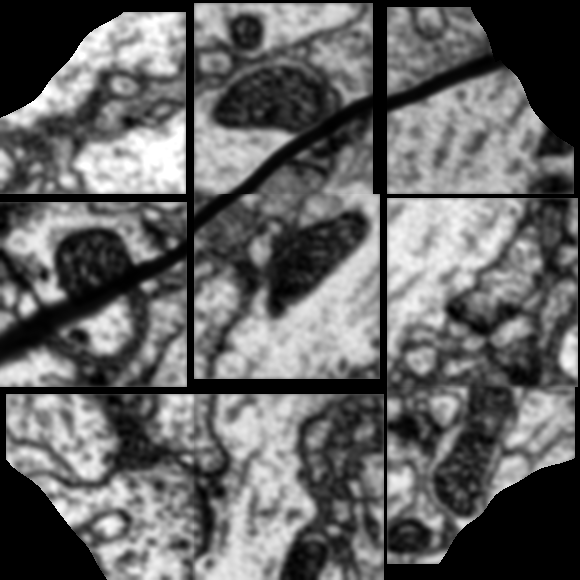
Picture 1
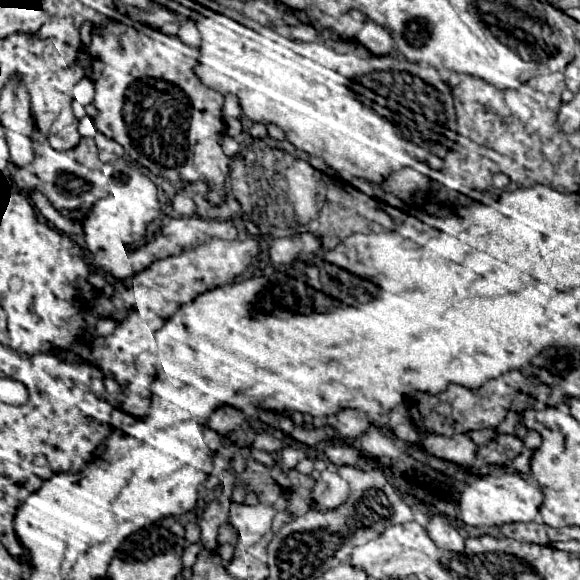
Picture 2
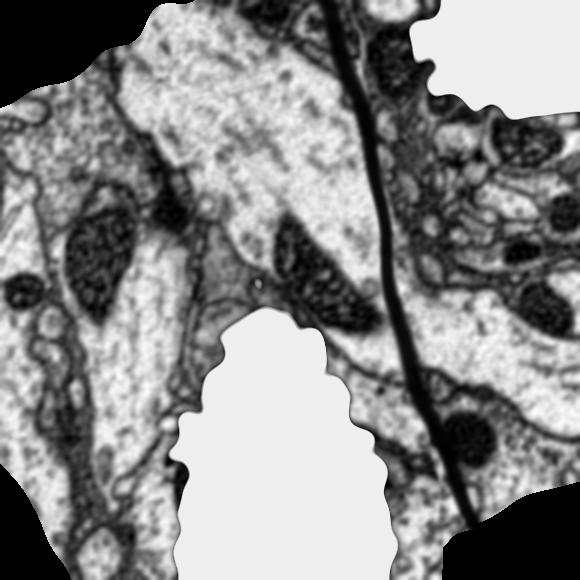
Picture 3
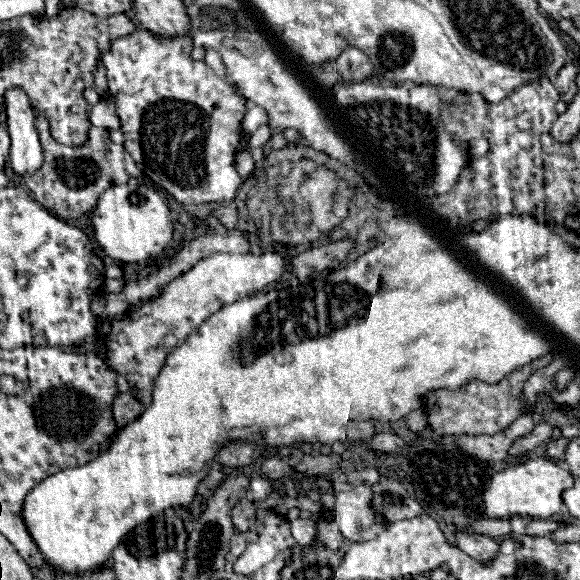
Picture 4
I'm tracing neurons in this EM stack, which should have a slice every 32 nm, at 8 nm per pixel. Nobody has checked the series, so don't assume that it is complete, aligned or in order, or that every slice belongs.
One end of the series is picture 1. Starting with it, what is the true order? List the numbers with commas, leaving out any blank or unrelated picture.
1, 2, 3, 4

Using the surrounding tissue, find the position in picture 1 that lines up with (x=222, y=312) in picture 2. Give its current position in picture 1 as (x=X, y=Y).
(x=249, y=340)

